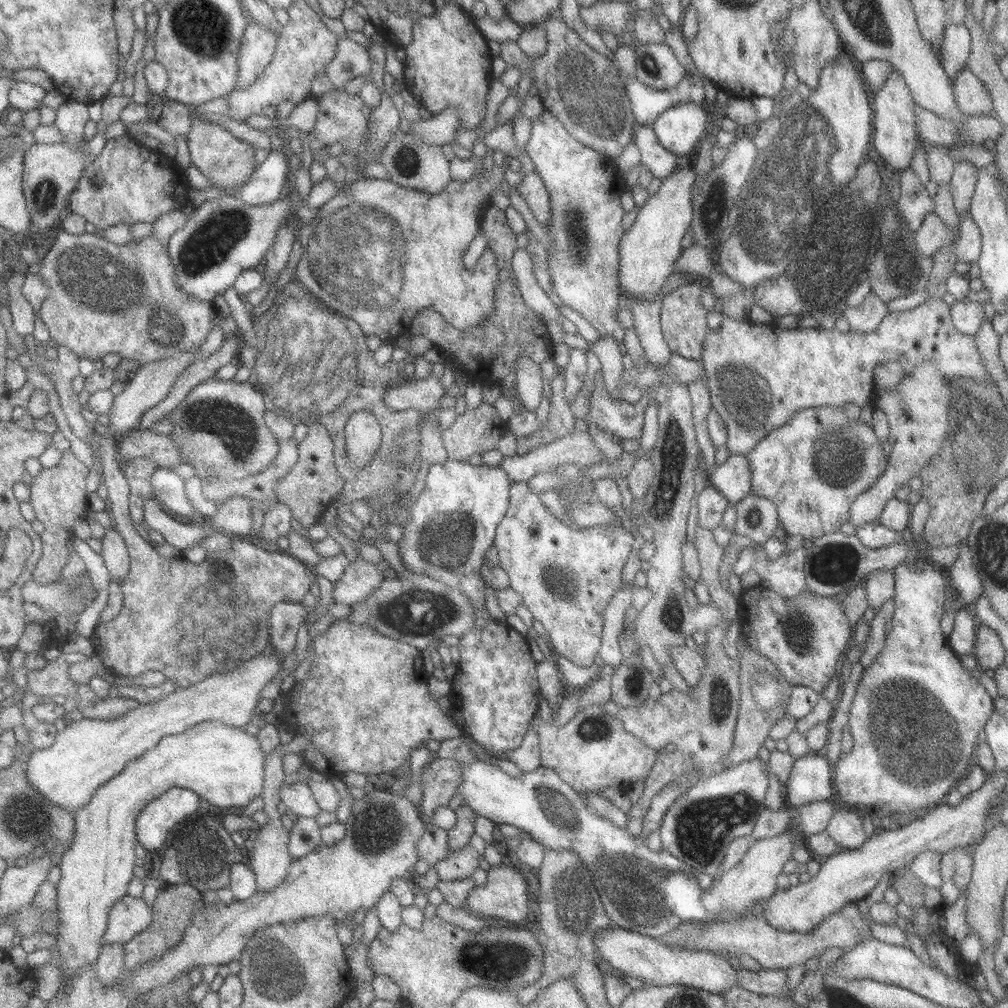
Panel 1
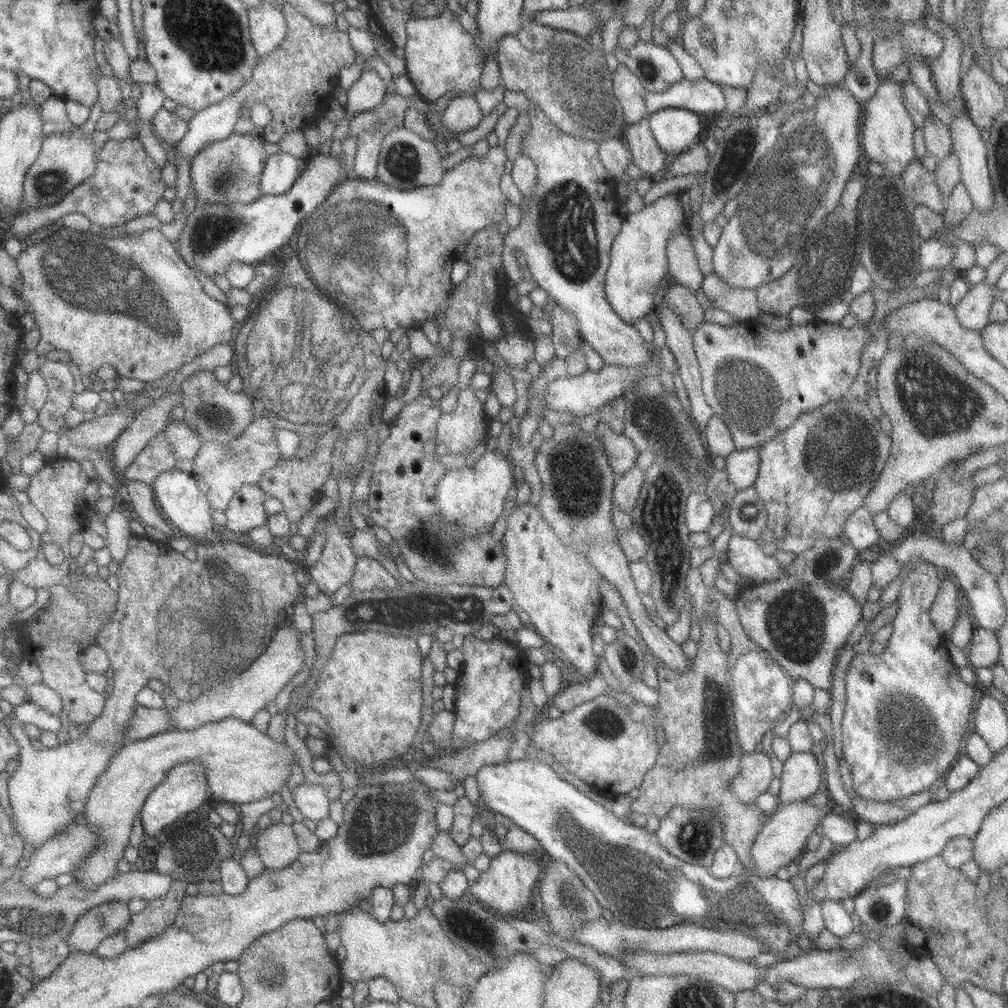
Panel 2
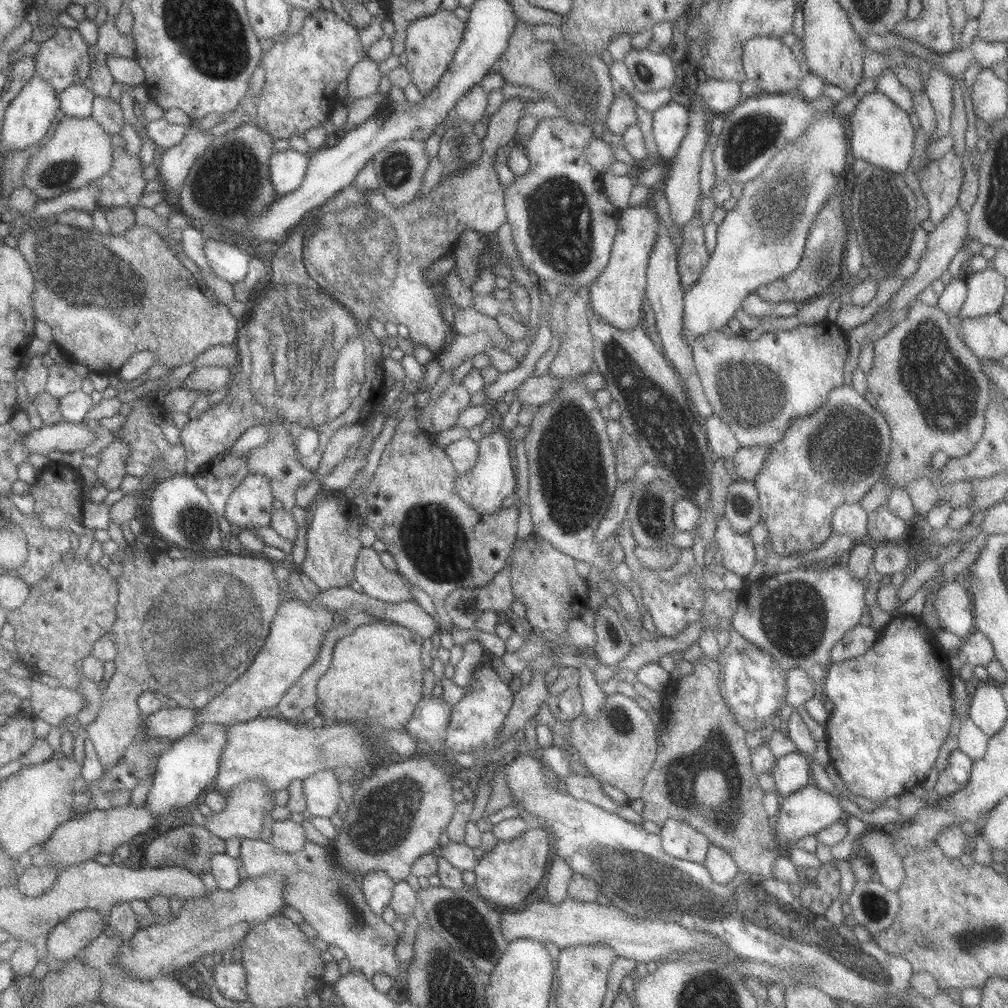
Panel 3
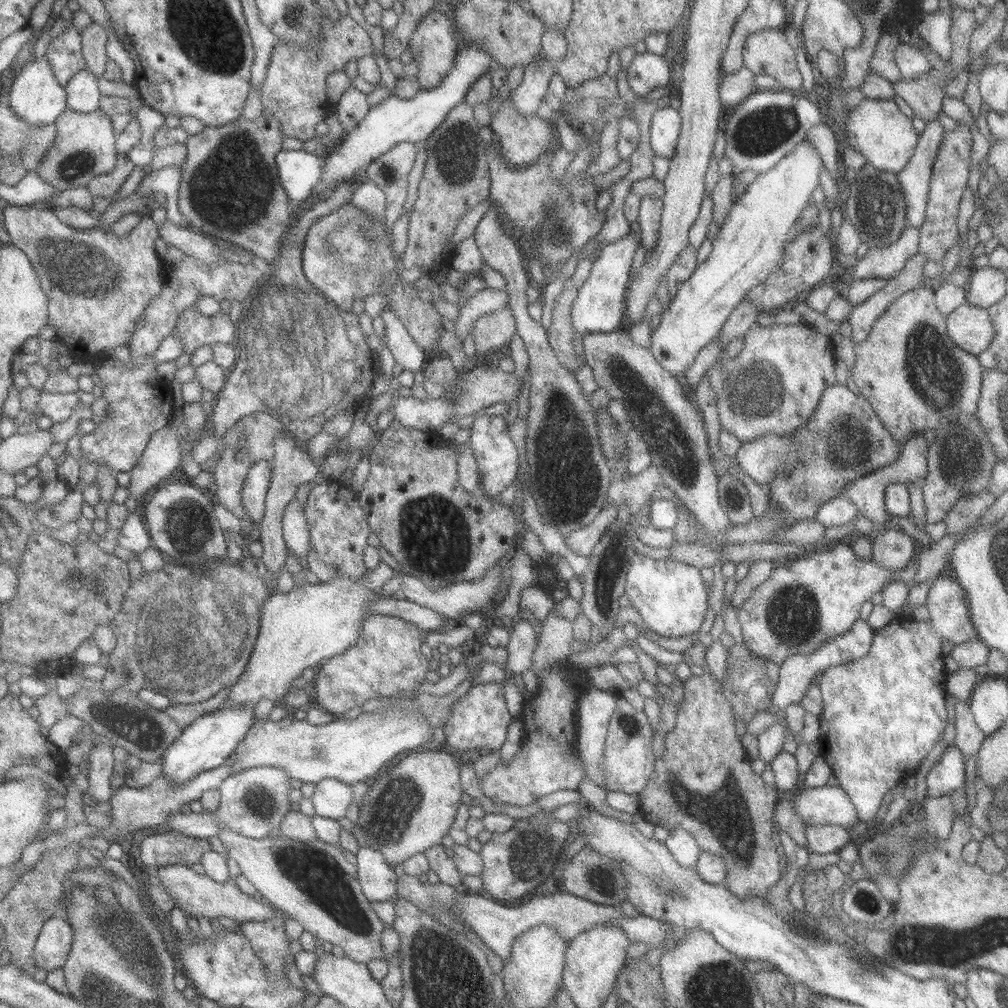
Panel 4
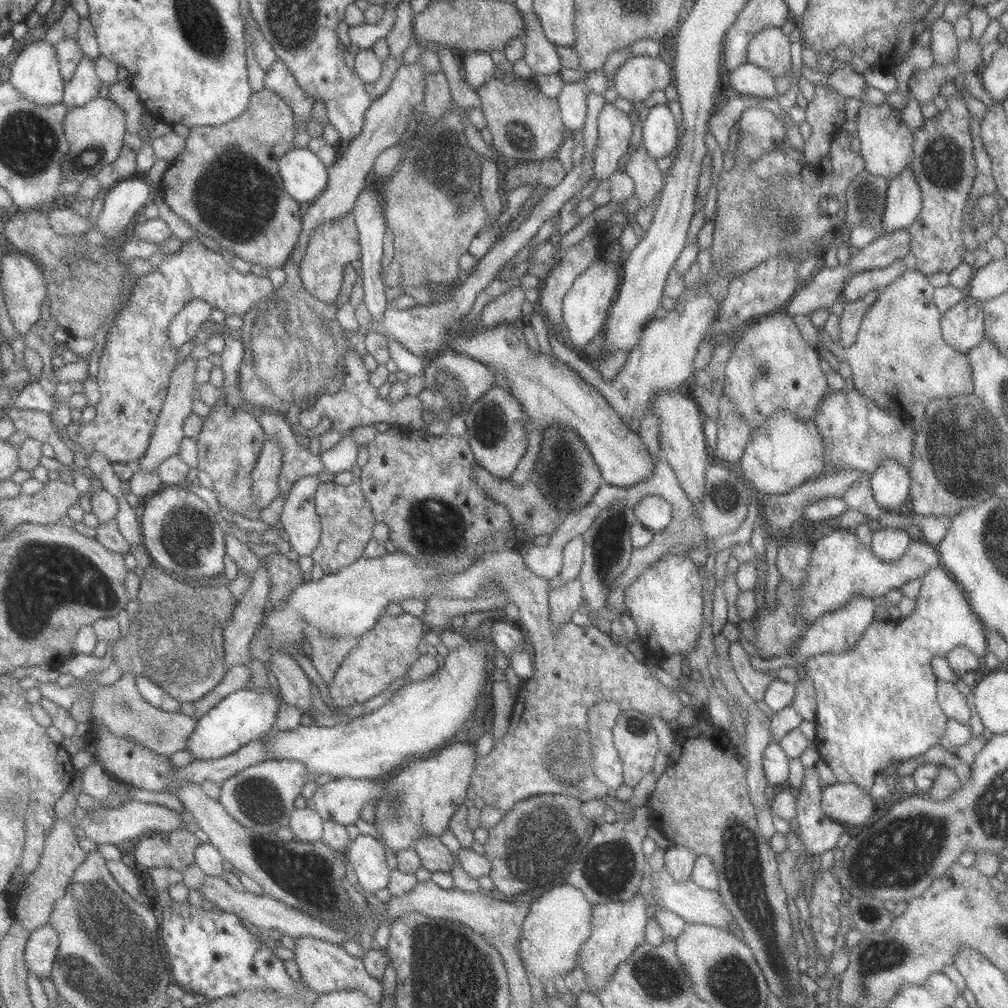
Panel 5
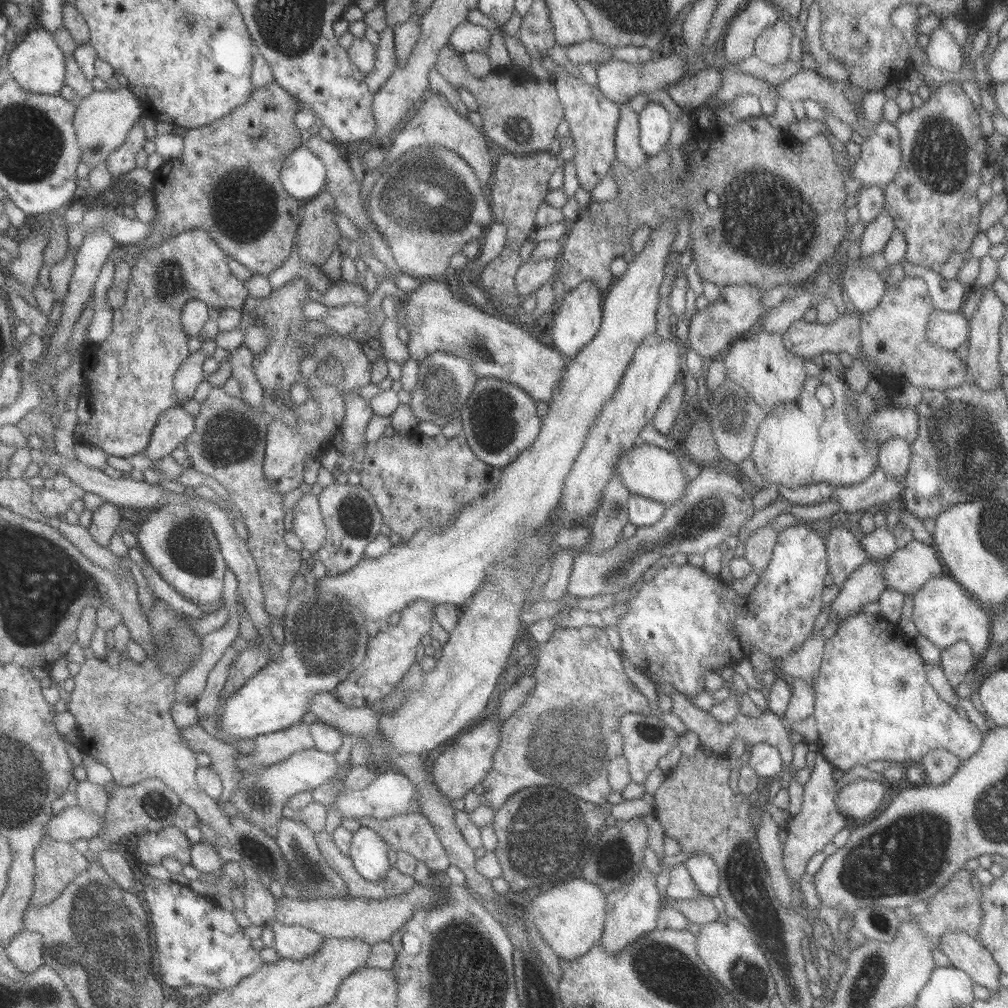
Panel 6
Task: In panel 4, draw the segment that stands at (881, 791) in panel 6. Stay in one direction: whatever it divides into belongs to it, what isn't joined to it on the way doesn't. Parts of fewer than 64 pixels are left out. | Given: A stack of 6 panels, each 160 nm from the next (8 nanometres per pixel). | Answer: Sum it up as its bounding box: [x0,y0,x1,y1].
[792,786,859,828]

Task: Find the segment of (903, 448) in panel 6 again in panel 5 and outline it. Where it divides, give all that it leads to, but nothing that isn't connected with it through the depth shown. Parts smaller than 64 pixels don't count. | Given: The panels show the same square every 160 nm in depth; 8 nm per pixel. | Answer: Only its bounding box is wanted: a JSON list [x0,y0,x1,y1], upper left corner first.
[868,458,910,514]

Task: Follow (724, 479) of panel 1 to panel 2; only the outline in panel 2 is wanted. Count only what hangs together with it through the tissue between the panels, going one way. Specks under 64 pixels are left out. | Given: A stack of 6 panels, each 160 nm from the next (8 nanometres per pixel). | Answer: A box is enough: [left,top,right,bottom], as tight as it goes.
[724,448,758,491]

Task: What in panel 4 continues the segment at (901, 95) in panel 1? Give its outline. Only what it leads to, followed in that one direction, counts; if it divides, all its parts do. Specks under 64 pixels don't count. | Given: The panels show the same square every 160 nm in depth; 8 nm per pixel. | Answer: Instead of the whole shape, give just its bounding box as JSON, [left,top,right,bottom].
[843,99,918,174]

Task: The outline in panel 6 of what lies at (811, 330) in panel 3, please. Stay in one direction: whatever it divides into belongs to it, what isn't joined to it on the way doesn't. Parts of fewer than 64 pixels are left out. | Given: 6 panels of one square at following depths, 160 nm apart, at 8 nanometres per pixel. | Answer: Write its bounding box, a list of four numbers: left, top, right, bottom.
[721,329,809,414]

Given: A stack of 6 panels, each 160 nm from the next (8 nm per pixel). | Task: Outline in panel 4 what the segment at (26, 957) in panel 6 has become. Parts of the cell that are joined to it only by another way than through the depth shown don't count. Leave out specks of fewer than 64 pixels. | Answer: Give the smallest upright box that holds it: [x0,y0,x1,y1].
[35,915,74,972]

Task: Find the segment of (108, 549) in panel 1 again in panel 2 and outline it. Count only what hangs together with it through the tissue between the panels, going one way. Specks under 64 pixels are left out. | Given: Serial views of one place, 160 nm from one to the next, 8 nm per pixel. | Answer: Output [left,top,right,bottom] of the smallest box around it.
[104,504,133,562]

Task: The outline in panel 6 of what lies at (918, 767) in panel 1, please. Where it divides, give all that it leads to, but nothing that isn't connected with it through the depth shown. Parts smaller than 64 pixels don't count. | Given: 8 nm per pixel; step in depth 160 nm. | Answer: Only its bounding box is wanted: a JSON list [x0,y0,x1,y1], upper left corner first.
[811,576,991,774]

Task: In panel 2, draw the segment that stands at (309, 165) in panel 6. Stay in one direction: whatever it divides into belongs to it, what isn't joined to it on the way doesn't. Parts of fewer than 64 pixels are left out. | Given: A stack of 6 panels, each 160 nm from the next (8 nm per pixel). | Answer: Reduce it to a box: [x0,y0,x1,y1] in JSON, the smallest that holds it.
[262,152,305,195]

